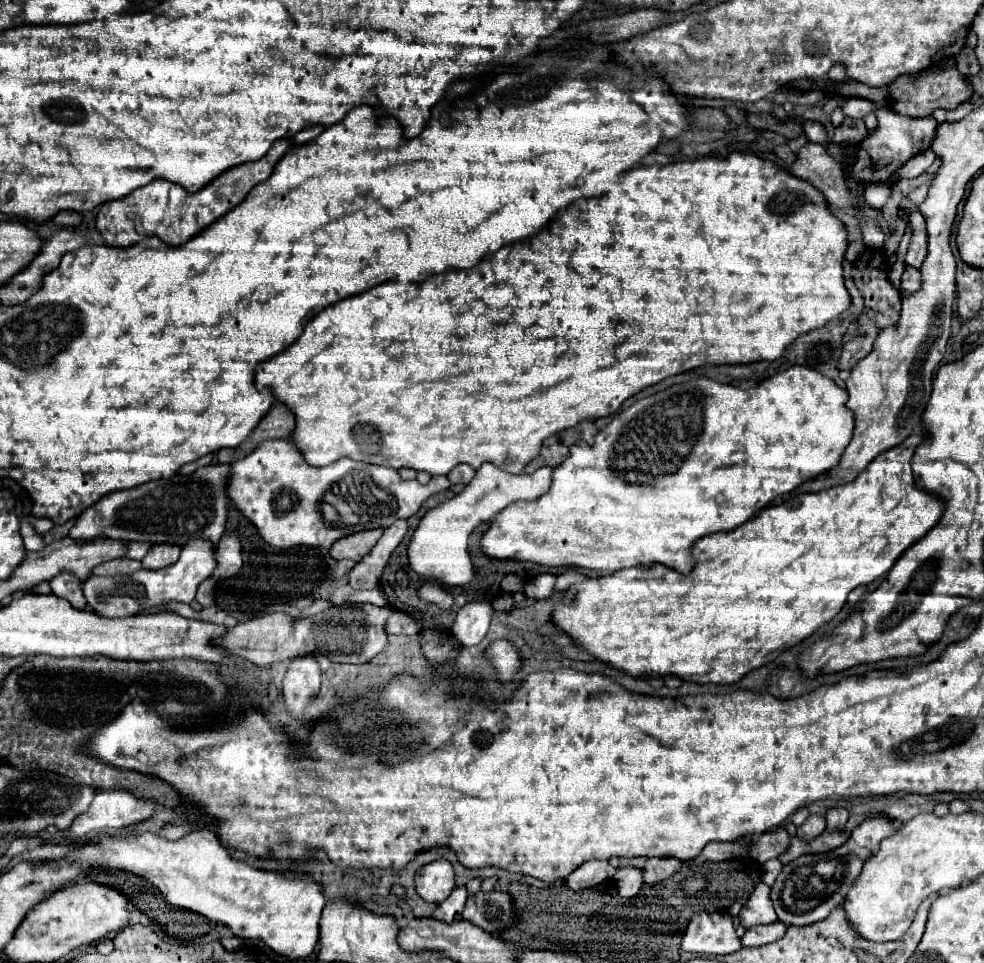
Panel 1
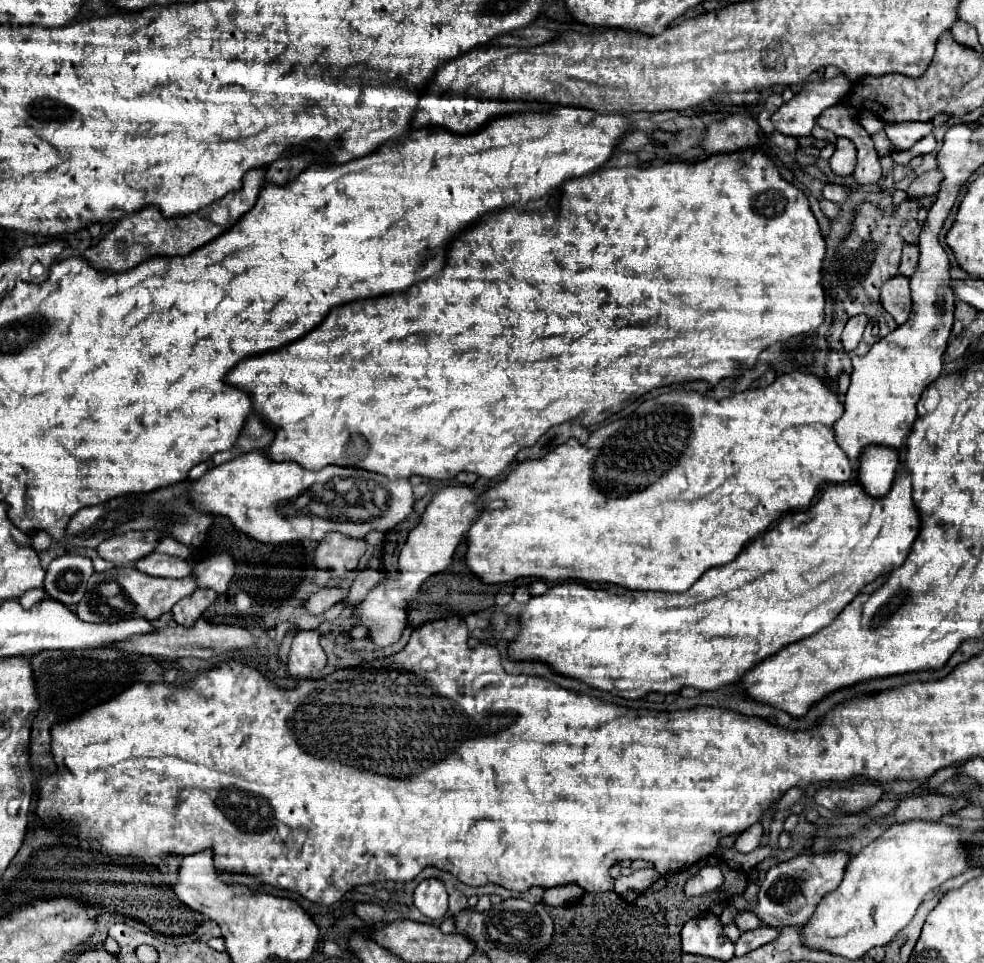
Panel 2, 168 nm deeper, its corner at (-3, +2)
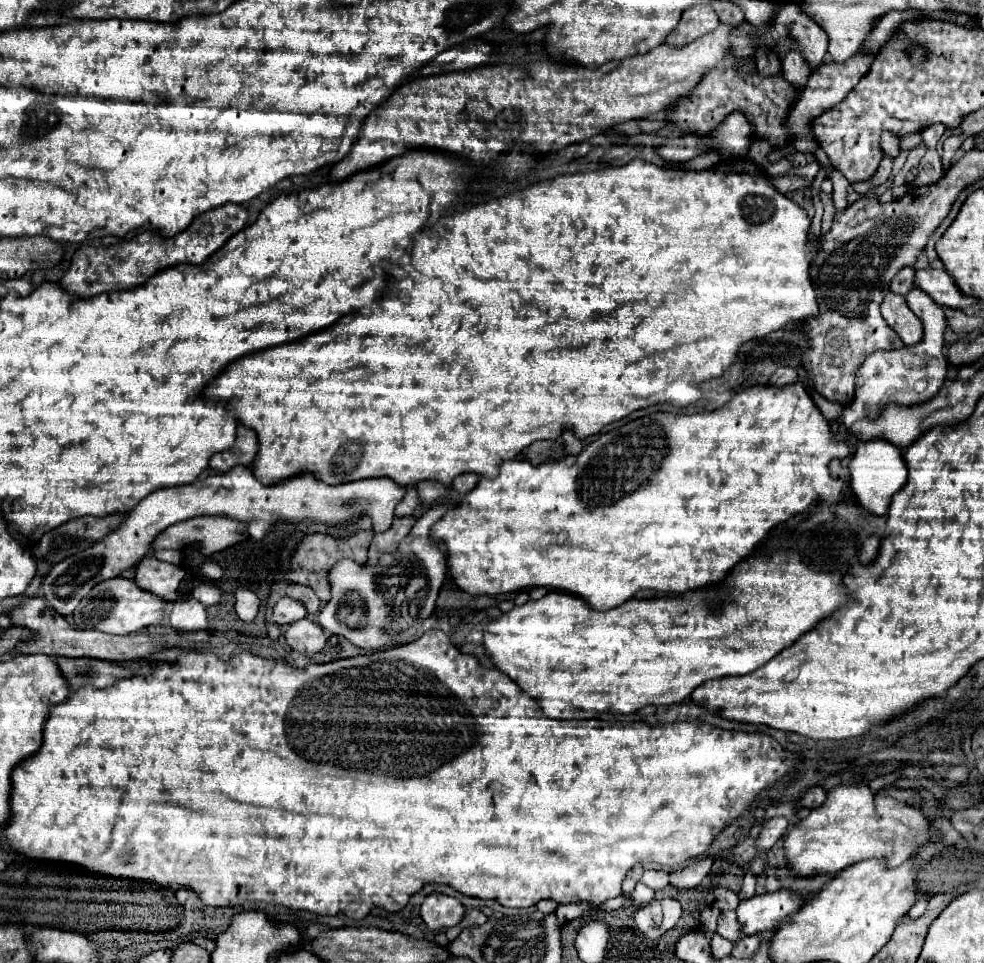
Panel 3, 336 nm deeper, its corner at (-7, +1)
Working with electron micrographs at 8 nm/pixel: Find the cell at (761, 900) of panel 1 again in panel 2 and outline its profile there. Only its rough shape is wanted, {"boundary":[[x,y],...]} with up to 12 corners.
{"boundary":[[747,911],[737,913],[733,923],[739,931],[761,927],[755,915]]}

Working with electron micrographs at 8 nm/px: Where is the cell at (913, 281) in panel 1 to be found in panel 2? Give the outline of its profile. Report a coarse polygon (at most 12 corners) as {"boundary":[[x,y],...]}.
{"boundary":[[897,275],[881,287],[879,301],[897,321],[909,319],[909,279]]}

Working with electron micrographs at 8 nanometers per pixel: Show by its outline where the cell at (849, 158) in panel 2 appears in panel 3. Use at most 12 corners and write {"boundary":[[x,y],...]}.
{"boundary":[[831,170],[835,208],[843,210],[849,182],[839,170]]}

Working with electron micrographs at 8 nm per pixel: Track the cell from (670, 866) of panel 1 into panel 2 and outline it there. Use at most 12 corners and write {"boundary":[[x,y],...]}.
{"boundary":[[637,869],[615,881],[615,893],[645,891],[661,875]]}

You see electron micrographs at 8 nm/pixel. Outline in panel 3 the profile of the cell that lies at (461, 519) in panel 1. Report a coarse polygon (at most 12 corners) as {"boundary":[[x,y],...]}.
{"boundary":[[429,508],[397,560],[341,560],[317,620],[359,648],[413,642],[447,574]]}

